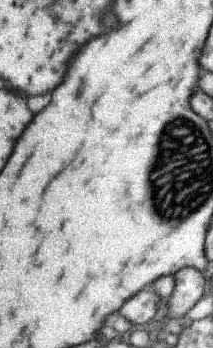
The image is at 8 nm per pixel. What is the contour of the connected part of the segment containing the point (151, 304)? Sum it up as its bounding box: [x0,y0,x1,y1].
[118,286,162,325]

